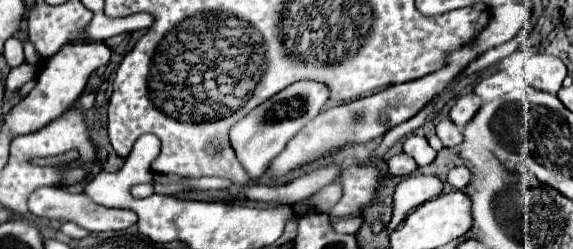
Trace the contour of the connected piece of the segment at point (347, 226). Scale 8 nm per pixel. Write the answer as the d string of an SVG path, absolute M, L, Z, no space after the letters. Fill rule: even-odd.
M345 217L345 219L337 219L331 223L331 227L337 231L337 233L357 233L359 225L363 223L361 217Z

